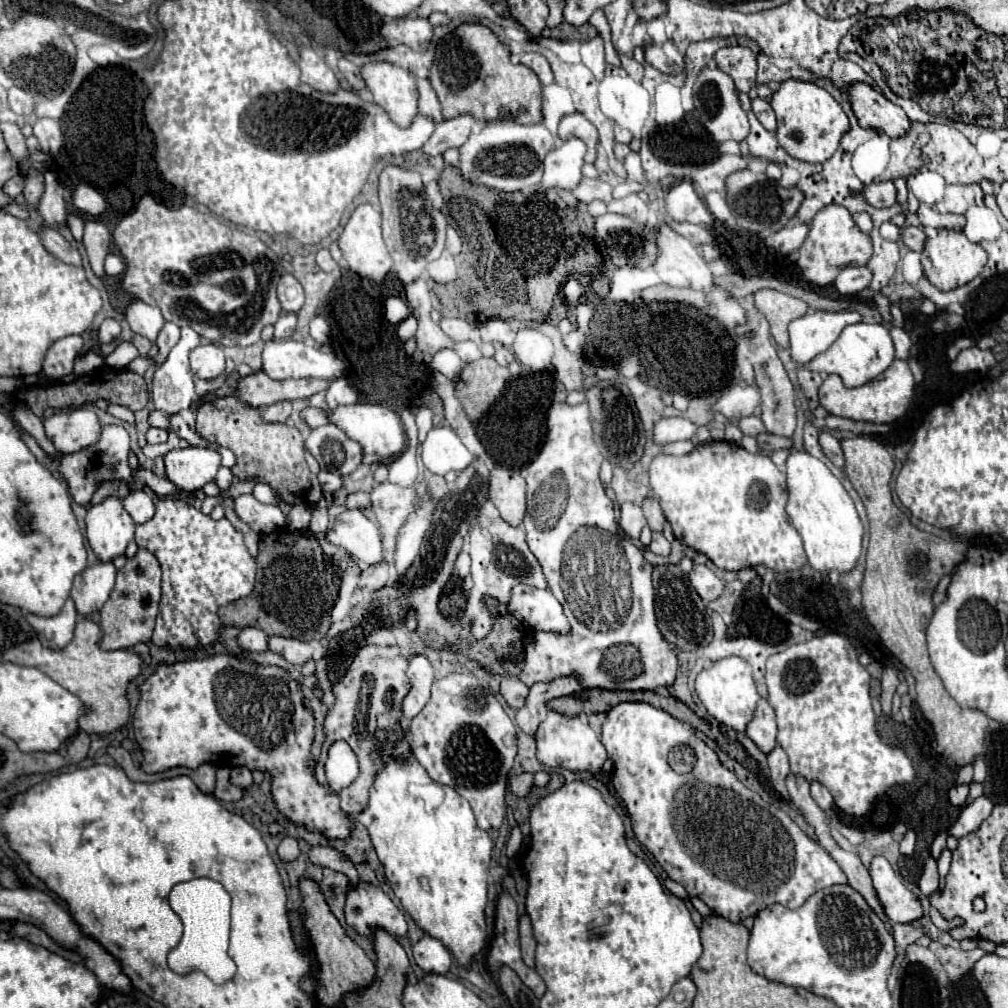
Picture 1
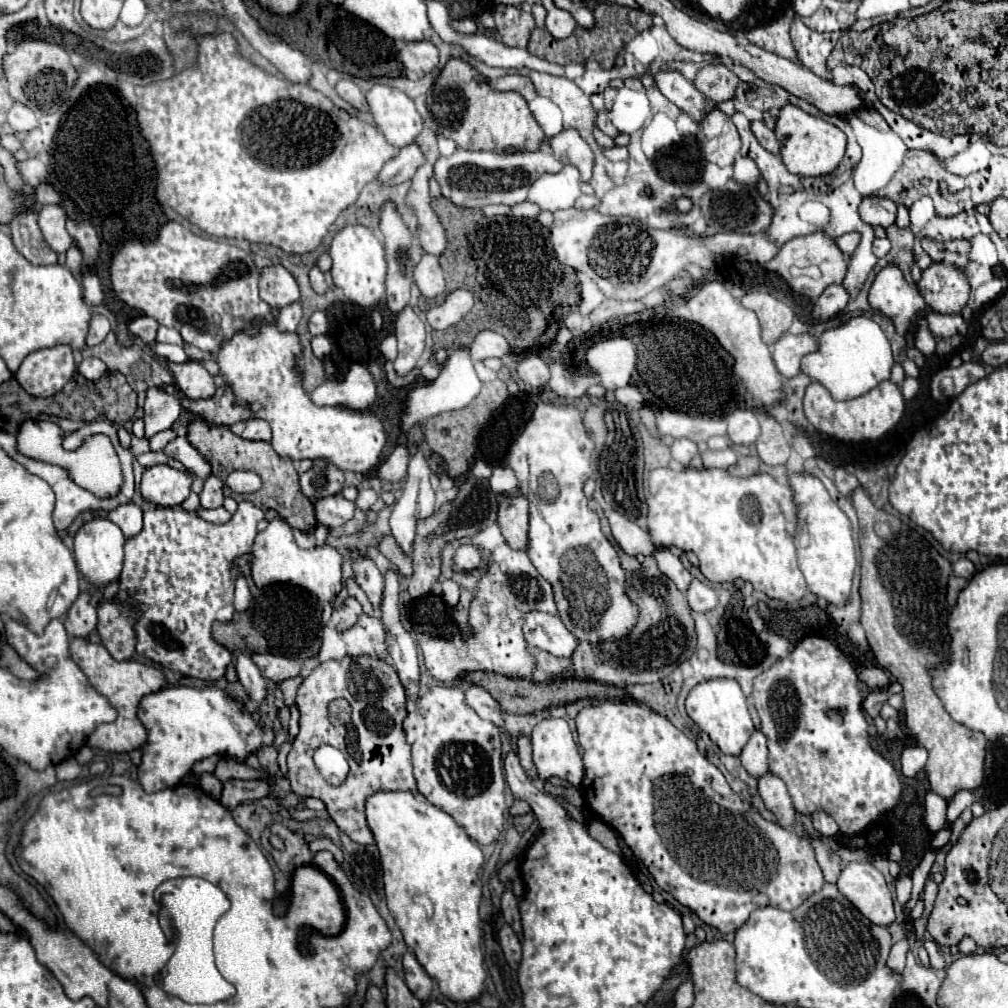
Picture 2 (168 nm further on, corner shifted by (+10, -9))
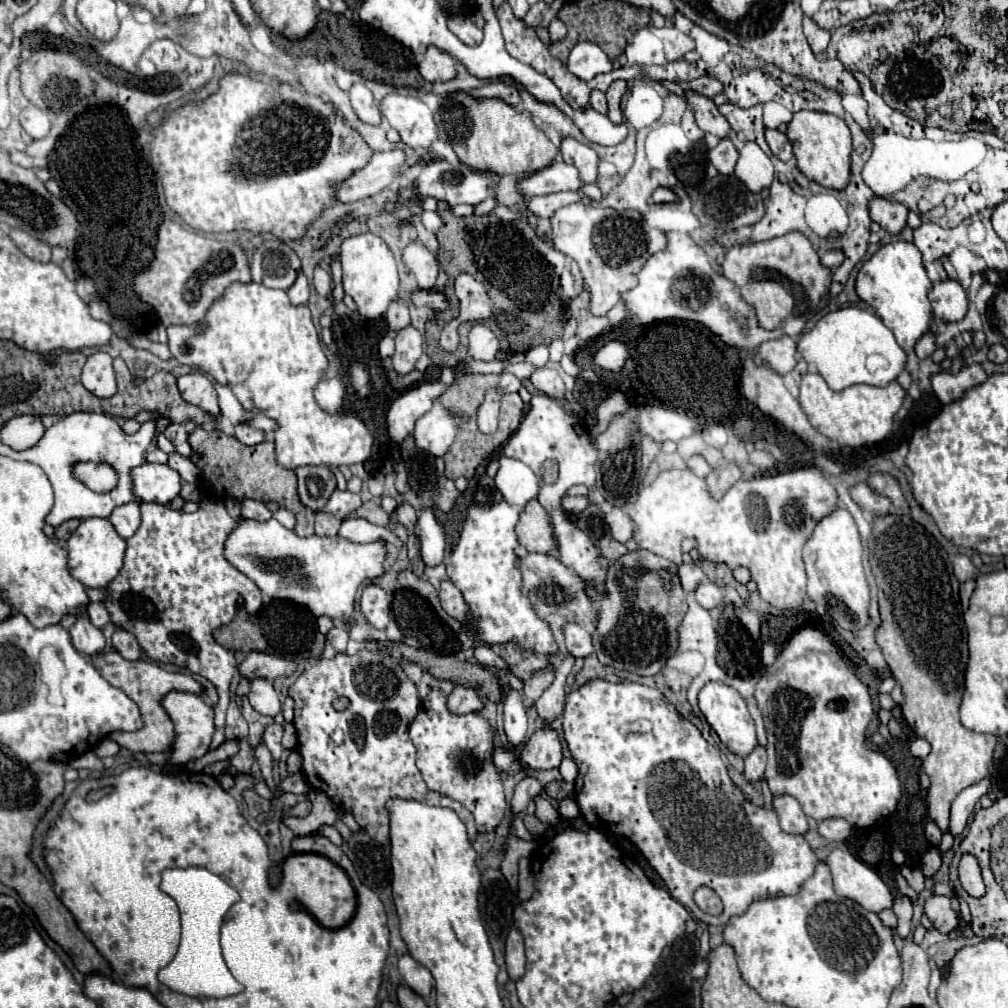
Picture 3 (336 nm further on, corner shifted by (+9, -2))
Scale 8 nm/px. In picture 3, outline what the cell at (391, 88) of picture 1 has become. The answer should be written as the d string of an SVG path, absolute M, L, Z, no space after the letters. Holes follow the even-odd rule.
M390 94L382 100L382 116L402 136L402 142L414 150L428 150L438 140L438 130L430 108L416 96Z

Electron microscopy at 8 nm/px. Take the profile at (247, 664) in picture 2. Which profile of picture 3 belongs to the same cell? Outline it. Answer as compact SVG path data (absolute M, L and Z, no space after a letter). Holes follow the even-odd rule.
M254 680L248 700L252 708L264 716L276 716L280 712L280 700L270 680Z

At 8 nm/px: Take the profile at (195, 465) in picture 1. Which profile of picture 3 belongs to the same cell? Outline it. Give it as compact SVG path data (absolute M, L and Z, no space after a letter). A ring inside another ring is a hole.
M148 464L134 468L132 492L138 502L156 502L168 504L180 494L180 474L164 464Z

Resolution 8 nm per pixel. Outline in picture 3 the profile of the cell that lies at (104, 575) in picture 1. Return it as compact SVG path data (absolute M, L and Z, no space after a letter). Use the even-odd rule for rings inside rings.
M80 616L78 622L74 622L74 626L70 628L70 636L72 636L74 648L86 656L96 656L106 646L104 634L92 626L88 616Z

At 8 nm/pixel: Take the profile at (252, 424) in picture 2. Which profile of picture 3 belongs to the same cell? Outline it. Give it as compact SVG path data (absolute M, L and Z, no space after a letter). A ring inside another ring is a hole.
M238 424L234 436L236 436L242 444L246 444L246 446L256 446L256 444L260 444L260 442L266 440L266 434L264 434L262 430L252 428L250 424Z

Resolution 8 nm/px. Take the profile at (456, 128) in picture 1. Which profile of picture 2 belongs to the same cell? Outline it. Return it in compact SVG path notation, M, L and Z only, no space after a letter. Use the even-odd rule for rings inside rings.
M411 143L407 147L401 149L401 153L391 159L391 163L387 163L383 167L383 171L379 173L379 181L385 185L397 185L401 181L407 181L413 177L413 173L425 163L425 153L421 151L421 147L417 143Z

